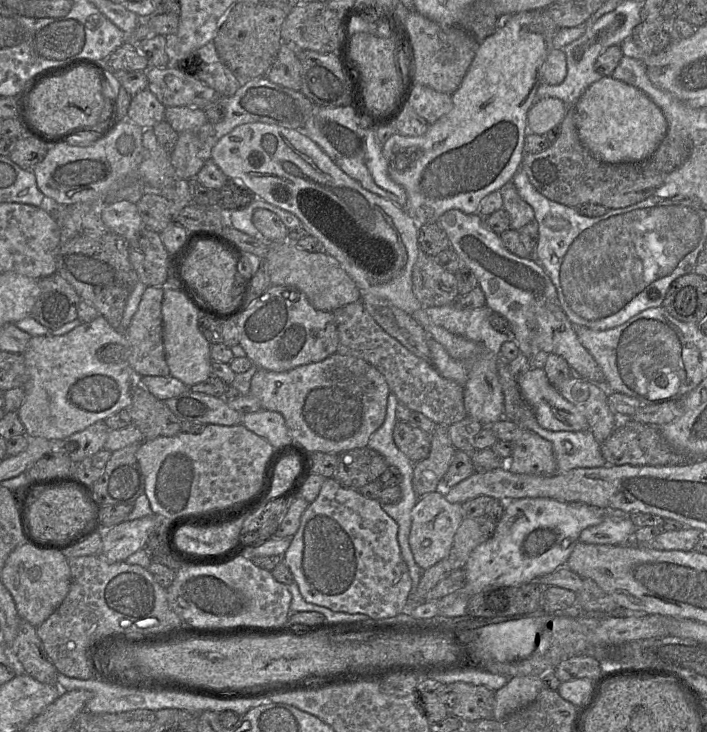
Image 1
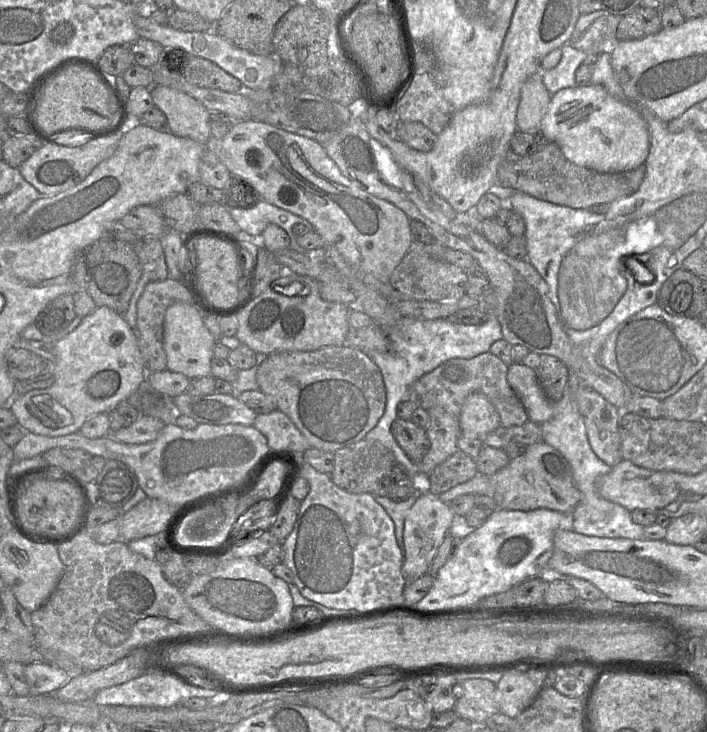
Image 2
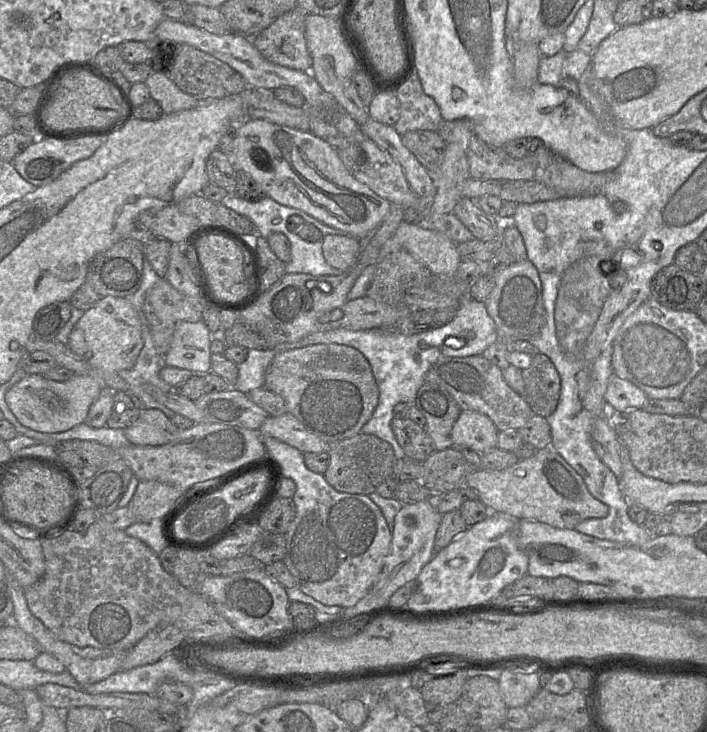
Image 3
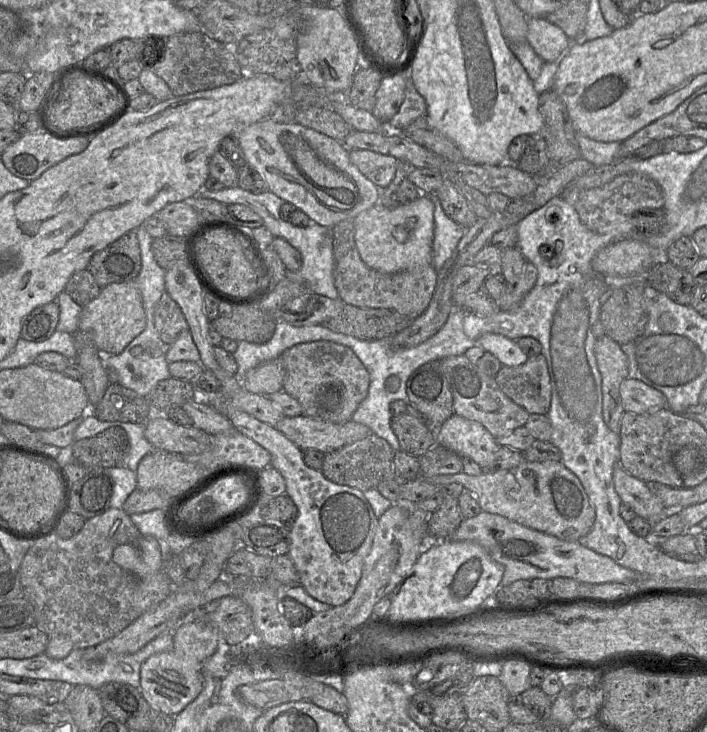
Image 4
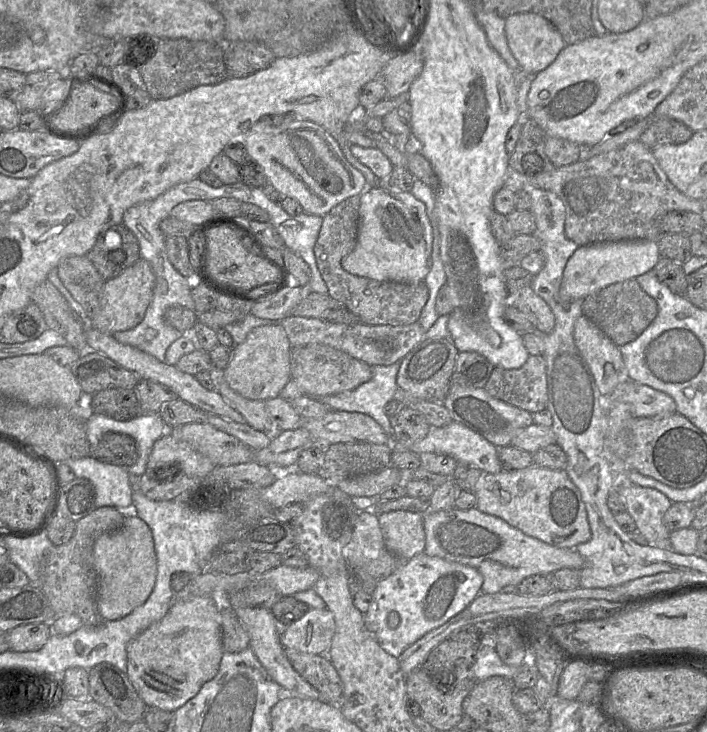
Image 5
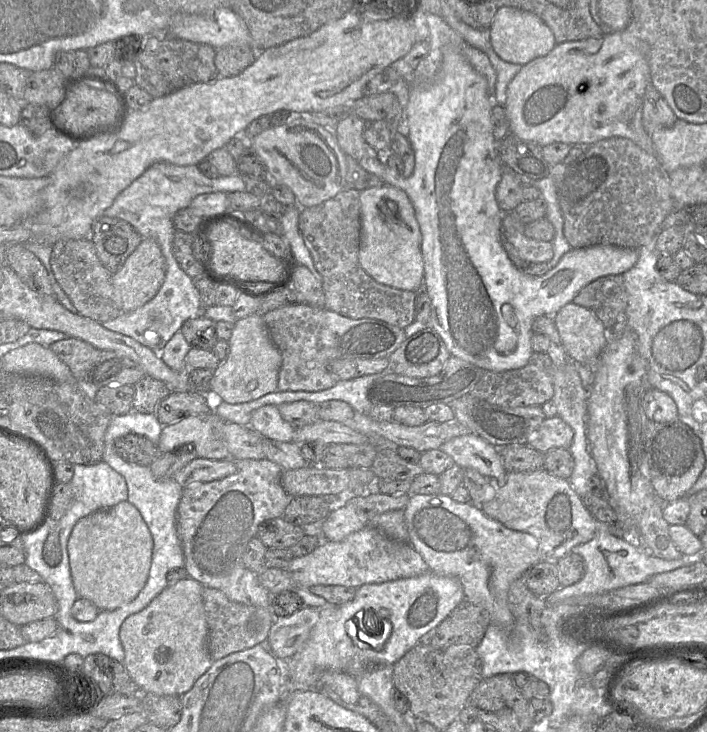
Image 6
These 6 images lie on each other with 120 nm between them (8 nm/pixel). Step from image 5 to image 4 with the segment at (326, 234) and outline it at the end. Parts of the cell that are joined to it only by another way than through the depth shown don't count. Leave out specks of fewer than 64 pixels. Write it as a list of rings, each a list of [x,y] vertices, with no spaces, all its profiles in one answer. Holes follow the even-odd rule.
[[[343,220],[331,228],[335,267],[334,284],[339,298],[359,308],[384,308],[414,320],[428,308],[433,297],[437,271],[432,265],[414,267],[396,273],[381,273],[369,268],[361,259],[355,243],[354,220]]]

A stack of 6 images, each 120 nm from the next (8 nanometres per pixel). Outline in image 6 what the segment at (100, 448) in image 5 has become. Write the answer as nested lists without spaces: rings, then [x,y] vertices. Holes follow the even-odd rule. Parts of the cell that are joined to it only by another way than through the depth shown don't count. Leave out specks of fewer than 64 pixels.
[[[125,434],[115,440],[116,453],[126,460],[141,466],[150,466],[160,455],[159,446],[142,434]]]

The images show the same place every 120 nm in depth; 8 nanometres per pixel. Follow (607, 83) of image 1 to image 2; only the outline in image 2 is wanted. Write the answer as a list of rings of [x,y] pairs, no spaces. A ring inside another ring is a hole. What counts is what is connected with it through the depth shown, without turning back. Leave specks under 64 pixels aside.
[[[590,83],[561,89],[551,95],[539,133],[549,142],[556,143],[566,159],[573,164],[600,173],[623,172],[642,166],[650,150],[648,127],[639,109],[627,100],[615,98],[604,87]]]

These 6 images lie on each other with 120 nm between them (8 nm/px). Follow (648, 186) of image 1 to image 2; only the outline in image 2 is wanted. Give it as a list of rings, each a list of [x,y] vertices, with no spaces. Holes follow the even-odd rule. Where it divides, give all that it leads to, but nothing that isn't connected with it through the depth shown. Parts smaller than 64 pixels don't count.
[[[549,142],[541,150],[528,156],[520,156],[509,150],[498,166],[496,184],[557,205],[589,209],[597,204],[611,203],[618,198],[632,195],[639,189],[644,177],[644,165],[609,173],[577,166],[566,159],[556,143]]]

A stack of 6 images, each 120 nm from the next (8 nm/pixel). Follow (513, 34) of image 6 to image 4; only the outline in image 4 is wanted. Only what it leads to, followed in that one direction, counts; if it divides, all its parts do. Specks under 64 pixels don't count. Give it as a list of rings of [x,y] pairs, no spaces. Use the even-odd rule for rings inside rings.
[[[546,17],[527,19],[526,41],[545,62],[554,62],[570,45],[570,38]]]

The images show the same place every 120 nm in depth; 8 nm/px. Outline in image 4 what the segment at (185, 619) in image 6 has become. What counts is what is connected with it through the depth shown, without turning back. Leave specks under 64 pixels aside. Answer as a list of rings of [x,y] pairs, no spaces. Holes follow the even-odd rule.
[[[191,621],[173,633],[170,651],[149,657],[141,667],[142,696],[157,712],[176,716],[193,702],[204,688],[202,665],[219,648],[219,633],[206,621]]]

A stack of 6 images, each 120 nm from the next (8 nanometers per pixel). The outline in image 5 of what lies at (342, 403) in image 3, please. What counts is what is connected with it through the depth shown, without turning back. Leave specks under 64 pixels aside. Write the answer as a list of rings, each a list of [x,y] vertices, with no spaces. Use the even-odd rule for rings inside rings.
[[[309,344],[291,349],[291,377],[303,395],[320,398],[353,390],[373,376],[373,367],[325,344]]]

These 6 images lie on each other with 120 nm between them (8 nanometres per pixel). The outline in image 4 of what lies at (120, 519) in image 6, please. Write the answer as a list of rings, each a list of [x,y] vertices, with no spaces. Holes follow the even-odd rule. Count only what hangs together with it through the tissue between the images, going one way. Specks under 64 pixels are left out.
[[[141,536],[137,543],[118,546],[113,560],[124,570],[139,576],[151,576],[163,569],[160,545],[153,536]]]

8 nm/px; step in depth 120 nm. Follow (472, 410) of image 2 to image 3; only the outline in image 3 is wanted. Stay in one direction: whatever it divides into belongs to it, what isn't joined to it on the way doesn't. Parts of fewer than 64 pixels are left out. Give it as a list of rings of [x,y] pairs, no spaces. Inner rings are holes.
[[[461,411],[451,439],[454,447],[467,447],[484,453],[497,447],[498,430],[492,420],[475,411]]]

